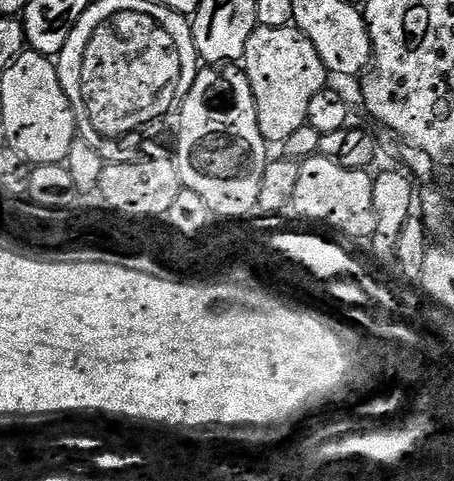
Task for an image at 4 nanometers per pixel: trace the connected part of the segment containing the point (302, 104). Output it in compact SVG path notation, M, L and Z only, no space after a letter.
M295 26L256 27L246 42L242 67L254 94L258 130L262 130L262 138L272 146L284 145L294 130L308 123L310 101L330 80L328 67L318 58L314 42Z

